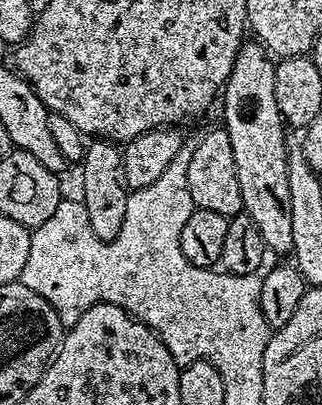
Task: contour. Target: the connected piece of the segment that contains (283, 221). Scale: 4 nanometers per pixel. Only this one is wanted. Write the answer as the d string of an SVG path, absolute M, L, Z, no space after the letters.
M244 42L239 47L233 70L221 89L222 127L233 142L233 162L237 162L237 186L241 186L243 212L260 231L260 238L273 253L290 253L294 246L293 214L289 211L289 151L283 133L285 121L277 110L277 93L273 90L276 61L258 42Z

